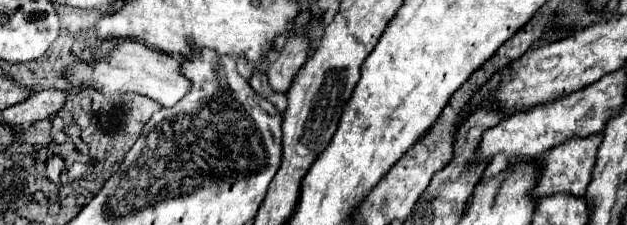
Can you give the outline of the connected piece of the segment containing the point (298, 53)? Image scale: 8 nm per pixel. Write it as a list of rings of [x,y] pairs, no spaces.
[[[291,37],[281,49],[281,55],[277,57],[275,63],[269,67],[269,85],[275,93],[287,93],[289,87],[293,85],[293,79],[297,71],[305,65],[309,57],[309,43],[303,41],[301,37]]]

